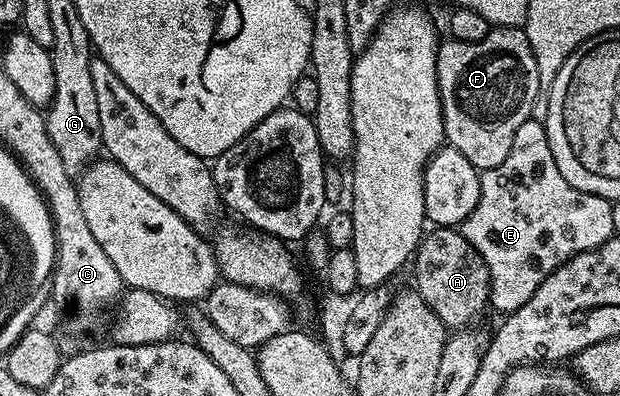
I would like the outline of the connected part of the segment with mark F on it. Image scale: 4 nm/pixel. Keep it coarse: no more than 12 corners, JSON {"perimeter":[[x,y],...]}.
{"perimeter":[[525,31],[439,45],[441,131],[480,173],[538,97]]}

